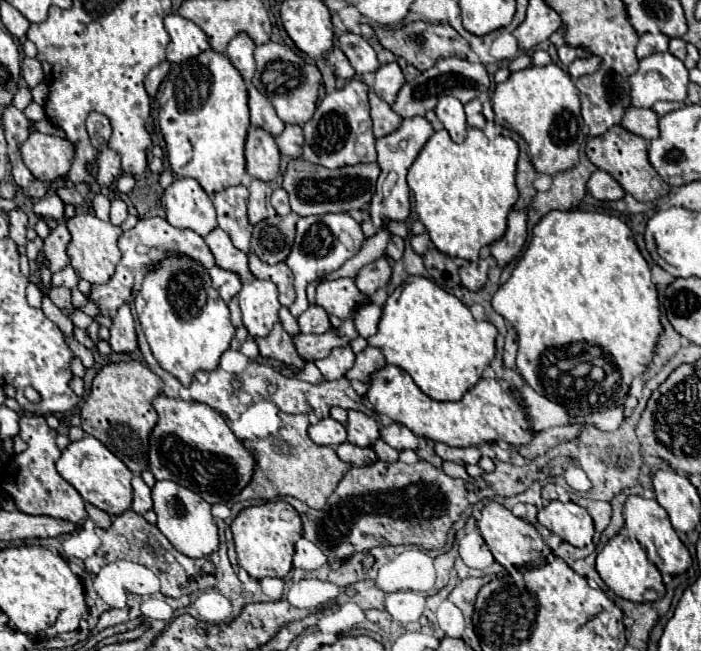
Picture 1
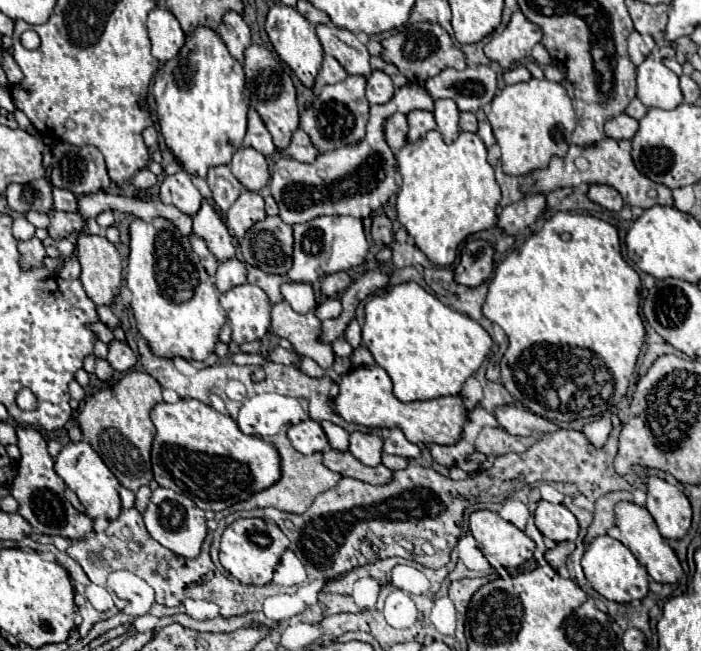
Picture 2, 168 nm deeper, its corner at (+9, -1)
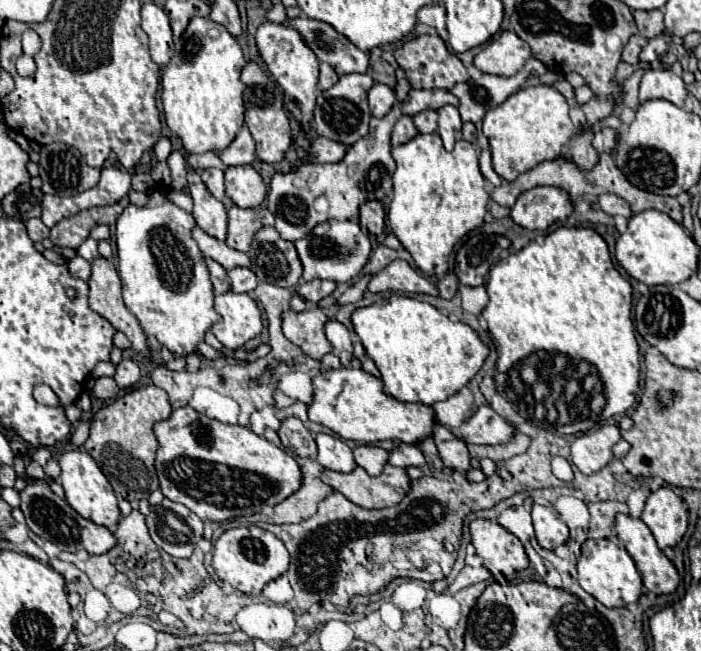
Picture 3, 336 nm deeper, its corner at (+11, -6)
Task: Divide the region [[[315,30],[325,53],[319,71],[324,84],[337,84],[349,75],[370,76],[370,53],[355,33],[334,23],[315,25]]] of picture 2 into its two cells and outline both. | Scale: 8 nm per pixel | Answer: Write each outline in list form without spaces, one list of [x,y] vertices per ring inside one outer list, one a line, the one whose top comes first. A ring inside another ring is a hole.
[[[331,24],[315,25],[325,55],[334,56],[349,75],[370,76],[370,53],[355,33]]]
[[[324,55],[321,71],[320,72],[320,80],[324,82],[324,84],[337,84],[338,82],[342,82],[349,76],[346,70],[342,69],[342,66],[338,63],[338,60],[334,58],[334,56]]]

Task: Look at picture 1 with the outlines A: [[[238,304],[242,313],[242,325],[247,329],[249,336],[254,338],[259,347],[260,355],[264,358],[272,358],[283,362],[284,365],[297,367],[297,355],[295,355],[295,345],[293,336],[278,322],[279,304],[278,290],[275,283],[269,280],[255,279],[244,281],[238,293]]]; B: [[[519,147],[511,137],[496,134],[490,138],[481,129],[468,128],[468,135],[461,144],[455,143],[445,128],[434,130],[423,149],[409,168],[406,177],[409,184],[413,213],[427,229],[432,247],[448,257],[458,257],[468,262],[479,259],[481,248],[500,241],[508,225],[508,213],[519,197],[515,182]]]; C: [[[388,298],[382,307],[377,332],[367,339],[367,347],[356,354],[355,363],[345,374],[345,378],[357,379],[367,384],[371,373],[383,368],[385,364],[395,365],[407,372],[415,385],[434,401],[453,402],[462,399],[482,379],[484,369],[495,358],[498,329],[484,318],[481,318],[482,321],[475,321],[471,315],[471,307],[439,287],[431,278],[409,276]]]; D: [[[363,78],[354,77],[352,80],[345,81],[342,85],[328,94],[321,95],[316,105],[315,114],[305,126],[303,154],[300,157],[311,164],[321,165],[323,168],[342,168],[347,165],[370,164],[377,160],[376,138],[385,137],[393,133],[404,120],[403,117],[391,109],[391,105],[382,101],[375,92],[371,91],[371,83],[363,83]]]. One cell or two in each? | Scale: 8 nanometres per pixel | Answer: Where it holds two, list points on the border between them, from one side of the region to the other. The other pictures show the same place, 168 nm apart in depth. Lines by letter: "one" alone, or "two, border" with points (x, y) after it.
A: two, border (277, 322), (266, 336), (254, 338)
B: one
C: two, border (367, 344), (377, 346), (381, 350), (386, 363)
D: two, border (370, 90), (367, 96), (372, 133), (375, 138)

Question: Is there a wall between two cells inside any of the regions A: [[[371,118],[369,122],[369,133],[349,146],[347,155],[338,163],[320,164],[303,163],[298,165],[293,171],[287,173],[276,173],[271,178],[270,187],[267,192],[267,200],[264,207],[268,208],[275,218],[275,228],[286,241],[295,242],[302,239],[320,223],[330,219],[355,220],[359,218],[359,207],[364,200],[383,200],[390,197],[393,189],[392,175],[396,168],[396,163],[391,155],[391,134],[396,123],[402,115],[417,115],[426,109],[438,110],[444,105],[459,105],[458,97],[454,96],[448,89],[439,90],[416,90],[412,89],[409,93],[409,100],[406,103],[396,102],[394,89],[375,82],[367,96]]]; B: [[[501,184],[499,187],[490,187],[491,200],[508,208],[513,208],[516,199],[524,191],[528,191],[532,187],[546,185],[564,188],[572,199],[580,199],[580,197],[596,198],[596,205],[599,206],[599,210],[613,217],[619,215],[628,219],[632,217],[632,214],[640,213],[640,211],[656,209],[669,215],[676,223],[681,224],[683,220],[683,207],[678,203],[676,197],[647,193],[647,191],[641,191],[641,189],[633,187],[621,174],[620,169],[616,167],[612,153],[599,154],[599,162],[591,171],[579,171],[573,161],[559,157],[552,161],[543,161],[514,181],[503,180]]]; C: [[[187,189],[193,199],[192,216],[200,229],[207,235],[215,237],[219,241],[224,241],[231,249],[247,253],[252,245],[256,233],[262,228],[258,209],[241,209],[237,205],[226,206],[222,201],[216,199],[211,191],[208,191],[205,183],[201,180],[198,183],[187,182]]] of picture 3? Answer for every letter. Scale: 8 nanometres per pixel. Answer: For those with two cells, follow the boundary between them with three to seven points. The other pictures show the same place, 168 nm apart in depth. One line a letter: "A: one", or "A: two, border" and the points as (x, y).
A: two, border (395, 101), (390, 110), (382, 117), (371, 116)
B: two, border (595, 197), (605, 192), (617, 194), (627, 202), (633, 213)
C: two, border (228, 207), (226, 209), (224, 241)

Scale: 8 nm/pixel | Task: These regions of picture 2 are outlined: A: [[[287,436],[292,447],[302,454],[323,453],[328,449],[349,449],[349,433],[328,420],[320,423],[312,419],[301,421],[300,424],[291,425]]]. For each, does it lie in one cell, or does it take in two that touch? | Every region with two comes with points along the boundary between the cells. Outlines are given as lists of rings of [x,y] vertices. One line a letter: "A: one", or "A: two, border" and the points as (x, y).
A: two, border (318, 423), (321, 425), (331, 448)

